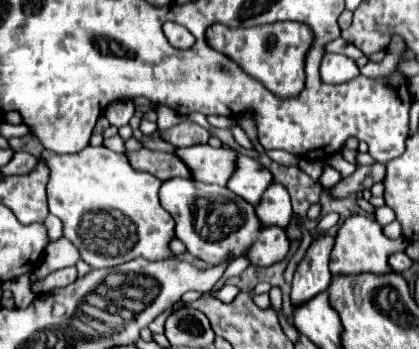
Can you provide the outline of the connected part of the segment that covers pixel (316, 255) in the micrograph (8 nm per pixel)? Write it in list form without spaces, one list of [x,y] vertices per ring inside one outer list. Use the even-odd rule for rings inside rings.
[[[328,234],[318,236],[310,244],[306,256],[302,258],[302,262],[298,264],[298,268],[294,272],[292,294],[290,294],[292,304],[302,304],[328,288],[330,278],[332,278],[332,274],[328,270],[332,244],[334,244],[334,238]]]

